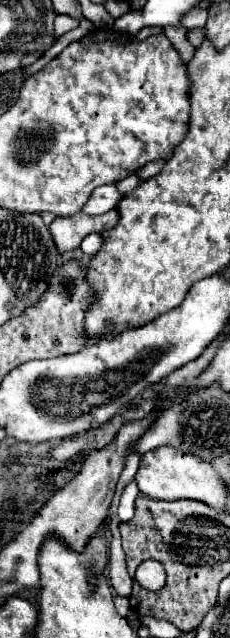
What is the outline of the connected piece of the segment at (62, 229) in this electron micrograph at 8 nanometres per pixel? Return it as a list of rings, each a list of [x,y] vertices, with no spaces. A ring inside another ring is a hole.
[[[115,210],[103,214],[103,216],[87,216],[83,212],[71,214],[71,216],[63,216],[63,218],[55,218],[51,228],[51,234],[55,236],[55,244],[59,248],[59,252],[69,252],[79,248],[81,240],[85,236],[89,236],[91,232],[107,232],[117,224],[119,216]]]

